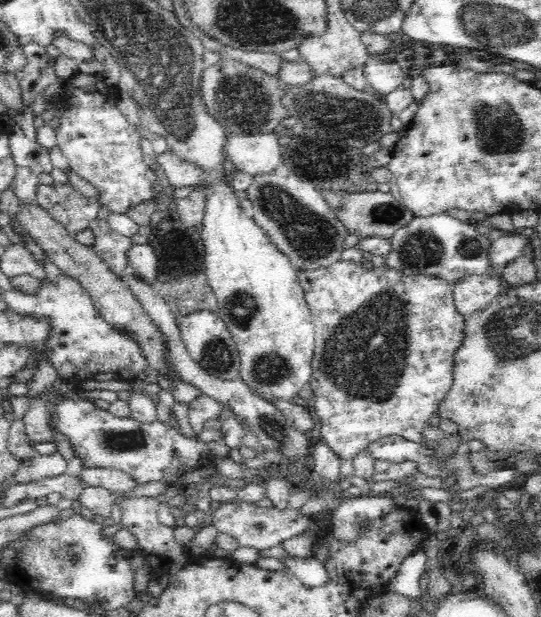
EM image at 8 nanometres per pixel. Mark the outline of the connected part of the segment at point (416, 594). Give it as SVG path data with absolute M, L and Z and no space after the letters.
M423 550L408 557L400 565L394 579L389 581L386 592L395 592L416 601L421 599L424 593L421 575L424 572L425 563L427 563L427 555Z

